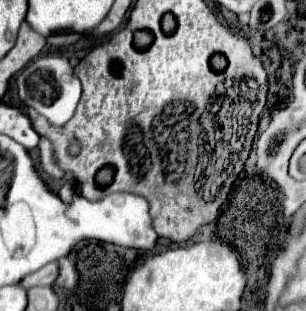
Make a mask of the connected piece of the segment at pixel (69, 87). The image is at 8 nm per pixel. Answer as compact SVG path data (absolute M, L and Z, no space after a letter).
M40 56L32 60L16 78L20 100L48 118L50 124L64 126L76 112L76 106L82 96L80 80L72 74L72 66L64 56Z

